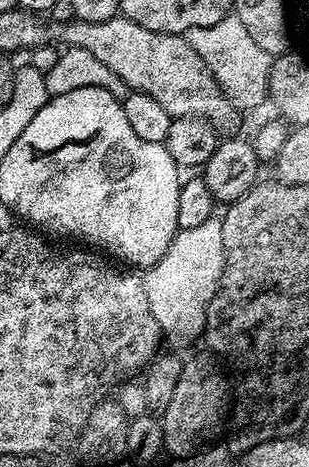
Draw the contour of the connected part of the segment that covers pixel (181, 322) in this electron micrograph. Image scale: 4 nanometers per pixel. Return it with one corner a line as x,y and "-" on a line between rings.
217,220
200,223
200,227
178,229
170,241
168,251
158,262
145,270
146,277
141,278
142,290
146,293
150,314
158,324
159,334
174,345
190,345
201,338
206,331
206,308
212,299
218,276
222,274
222,230

